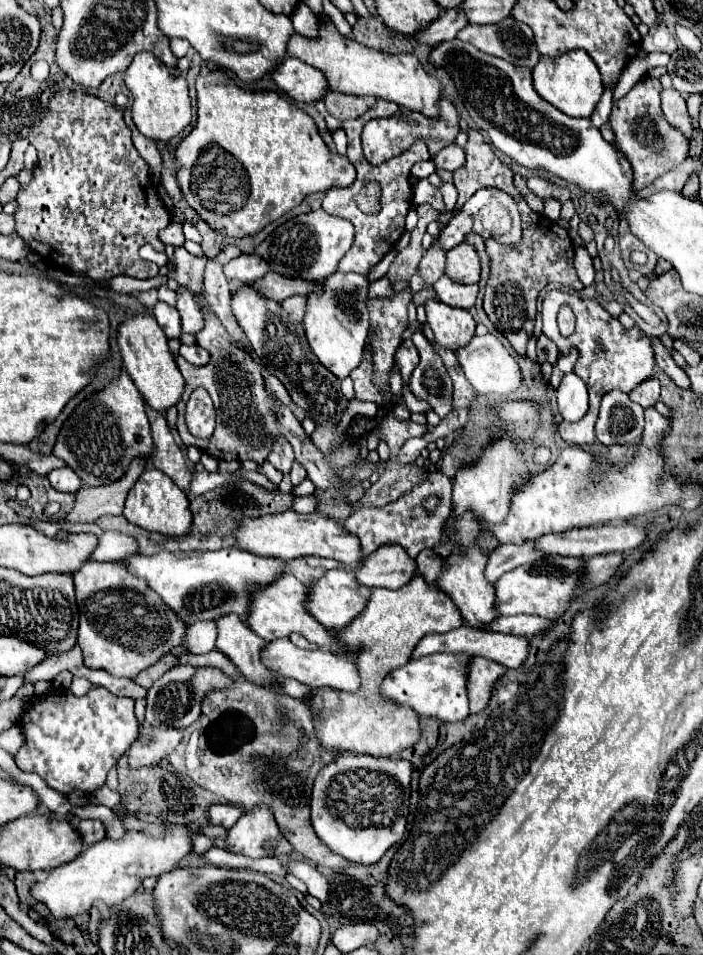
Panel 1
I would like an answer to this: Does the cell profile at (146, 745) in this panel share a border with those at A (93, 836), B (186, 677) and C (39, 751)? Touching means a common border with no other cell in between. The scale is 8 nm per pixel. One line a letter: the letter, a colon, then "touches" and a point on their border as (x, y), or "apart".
A: apart
B: touches (163, 725)
C: touches (133, 741)

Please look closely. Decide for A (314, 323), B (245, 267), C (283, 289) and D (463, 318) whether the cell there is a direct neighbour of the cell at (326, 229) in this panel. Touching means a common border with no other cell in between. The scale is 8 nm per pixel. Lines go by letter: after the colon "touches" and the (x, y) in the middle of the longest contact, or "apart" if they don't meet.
A: touches (329, 275)
B: touches (263, 258)
C: touches (295, 277)
D: apart

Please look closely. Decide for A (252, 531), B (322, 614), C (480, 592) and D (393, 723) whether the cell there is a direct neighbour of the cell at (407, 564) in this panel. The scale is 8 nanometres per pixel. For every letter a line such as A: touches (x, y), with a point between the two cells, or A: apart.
A: touches (361, 563)
B: touches (360, 582)
C: touches (415, 565)
D: touches (396, 588)

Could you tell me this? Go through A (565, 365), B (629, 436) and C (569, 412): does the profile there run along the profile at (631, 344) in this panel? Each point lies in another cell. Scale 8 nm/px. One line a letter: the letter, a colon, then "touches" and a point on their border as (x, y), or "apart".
A: touches (575, 359)
B: touches (599, 408)
C: touches (588, 399)

